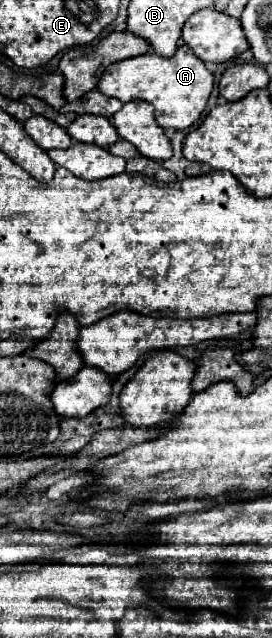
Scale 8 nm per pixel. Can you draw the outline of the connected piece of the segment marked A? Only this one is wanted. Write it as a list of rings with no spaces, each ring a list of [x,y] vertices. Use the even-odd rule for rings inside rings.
[[[179,46],[171,58],[161,58],[157,54],[141,54],[129,60],[111,64],[101,80],[99,90],[105,96],[115,96],[121,102],[145,100],[155,106],[155,120],[161,128],[183,130],[189,128],[205,110],[207,98],[213,90],[213,72],[205,62],[189,50],[189,46]]]

